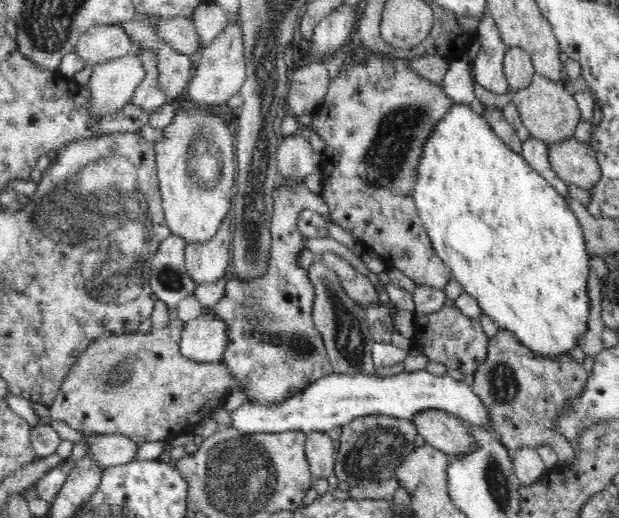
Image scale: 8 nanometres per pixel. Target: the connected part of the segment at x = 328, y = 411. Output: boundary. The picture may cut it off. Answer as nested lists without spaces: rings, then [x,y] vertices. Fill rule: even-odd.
[[[427,371],[400,373],[396,376],[377,378],[374,375],[336,375],[325,377],[308,386],[303,393],[293,397],[283,406],[266,409],[243,403],[231,414],[231,425],[244,432],[327,433],[336,426],[343,427],[356,418],[370,416],[391,416],[400,420],[414,421],[419,414],[440,411],[464,421],[472,429],[492,432],[492,415],[488,406],[465,381],[455,380],[448,375],[434,376]]]

